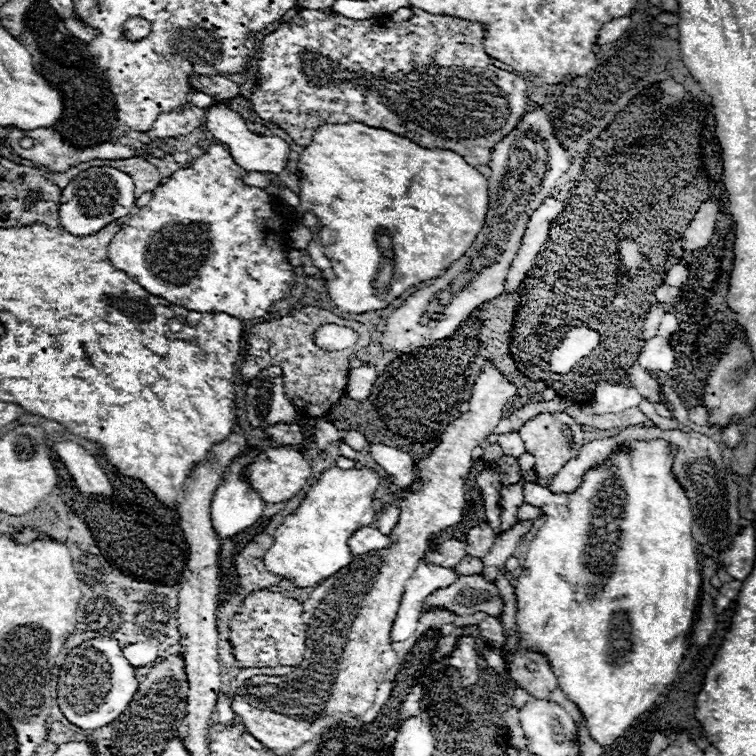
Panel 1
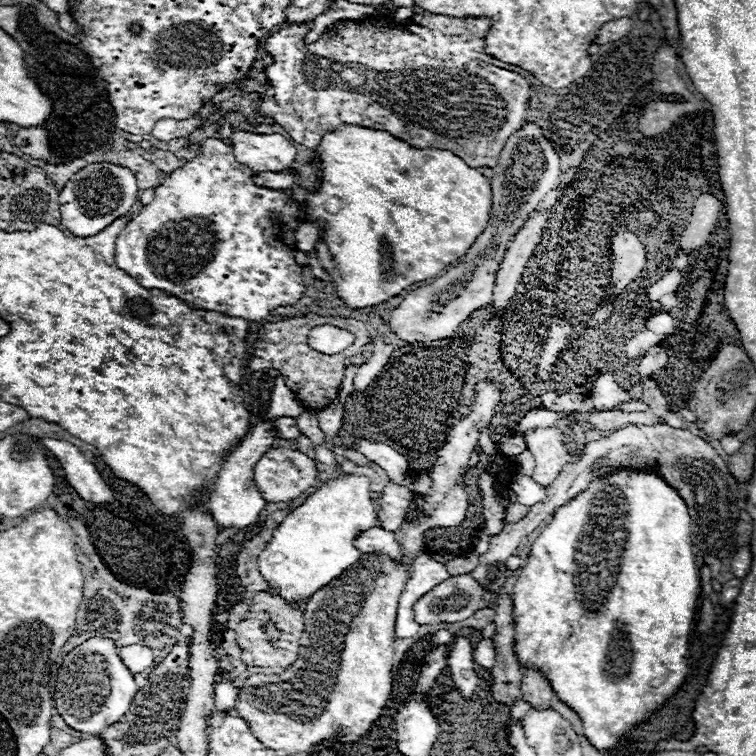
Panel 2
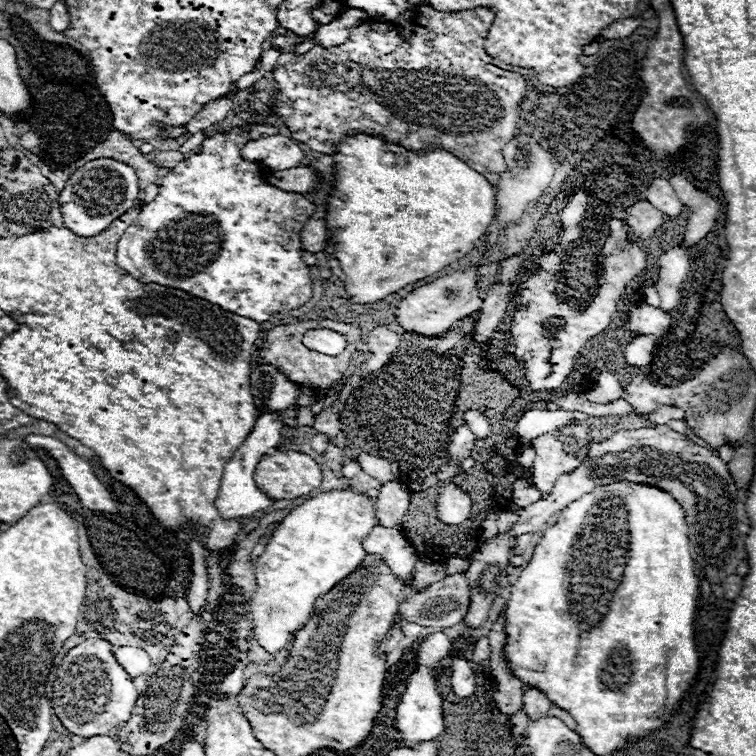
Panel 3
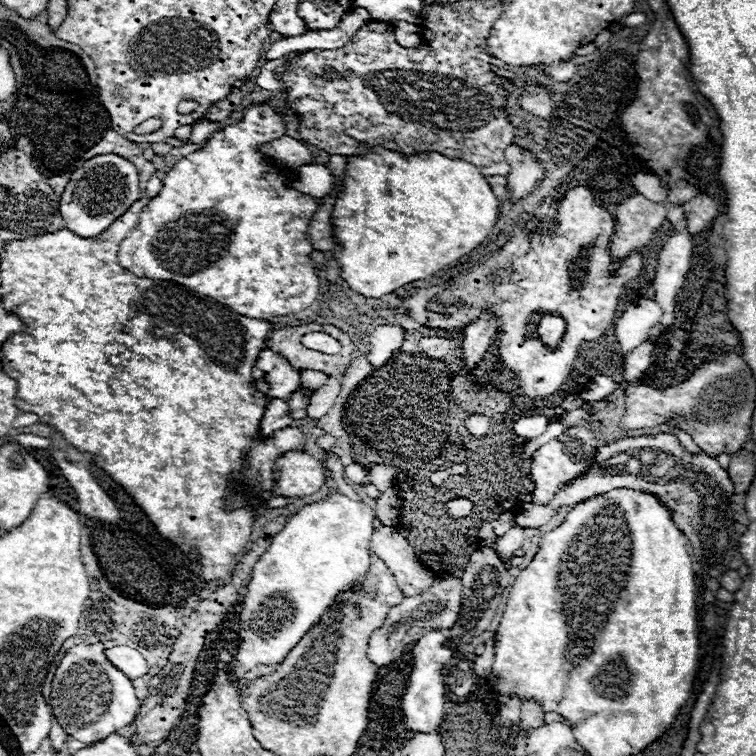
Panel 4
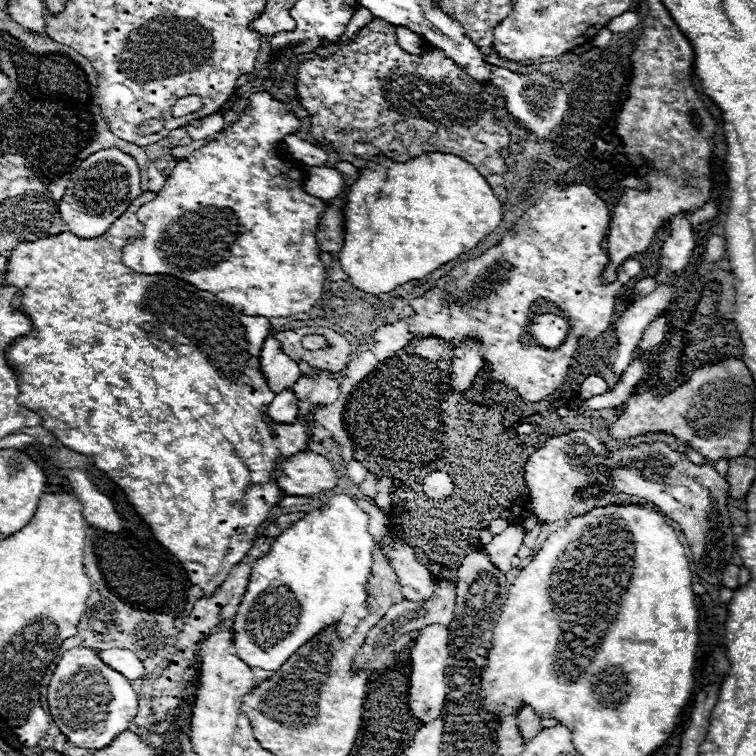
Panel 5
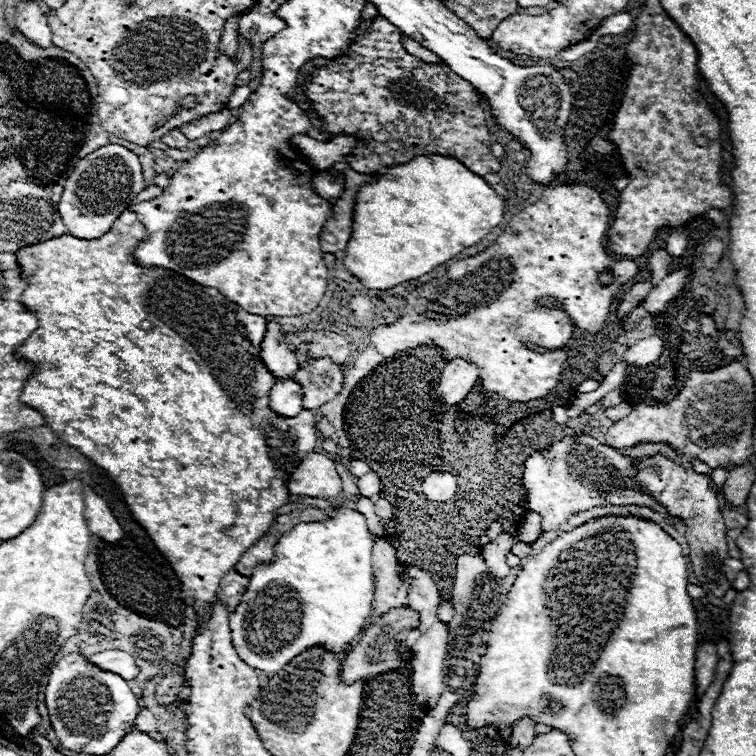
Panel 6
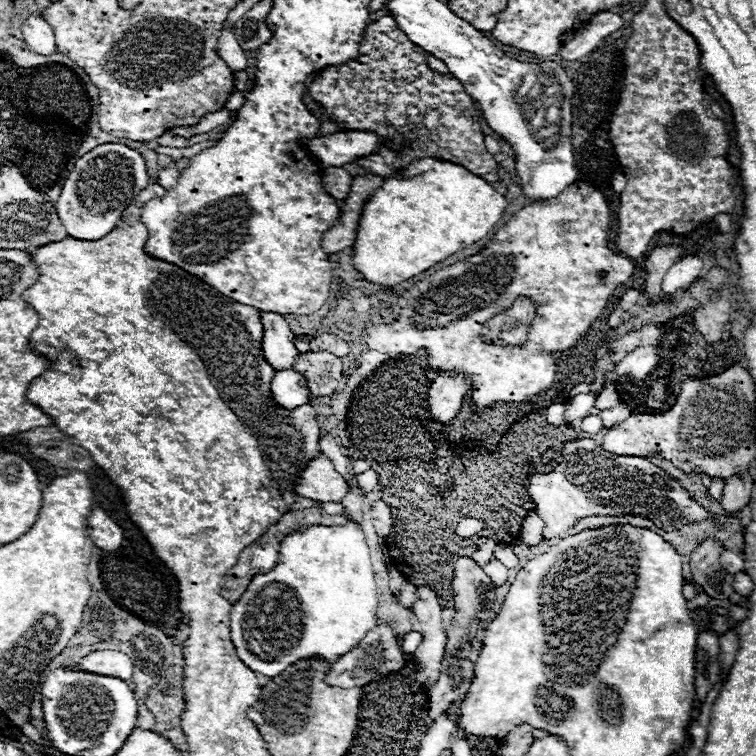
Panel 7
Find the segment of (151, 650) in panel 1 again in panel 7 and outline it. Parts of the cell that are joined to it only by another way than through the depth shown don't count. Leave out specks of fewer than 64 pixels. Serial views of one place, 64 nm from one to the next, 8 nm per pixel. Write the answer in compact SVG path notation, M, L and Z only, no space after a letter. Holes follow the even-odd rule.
M96 650L80 658L76 668L80 668L82 672L96 672L100 676L116 676L120 680L130 680L134 666L132 666L132 660L122 652Z

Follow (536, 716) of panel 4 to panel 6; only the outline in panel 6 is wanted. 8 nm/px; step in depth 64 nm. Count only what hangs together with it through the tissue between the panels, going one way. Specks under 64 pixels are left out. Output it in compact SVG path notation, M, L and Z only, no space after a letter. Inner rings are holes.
M522 718L522 720L518 720L514 726L512 726L512 736L510 736L510 740L508 740L508 744L512 746L512 748L528 748L528 744L532 744L532 740L536 738L536 734L534 734L534 722L530 720L530 718Z

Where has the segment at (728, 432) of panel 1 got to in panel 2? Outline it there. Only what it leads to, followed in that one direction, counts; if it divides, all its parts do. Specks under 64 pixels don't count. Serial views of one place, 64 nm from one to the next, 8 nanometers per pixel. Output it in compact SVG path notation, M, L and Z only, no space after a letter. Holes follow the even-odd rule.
M734 434L724 436L724 438L720 440L720 444L722 444L722 450L724 450L728 456L732 456L732 452L736 452L736 450L742 446L742 442L738 440L738 436L734 436Z

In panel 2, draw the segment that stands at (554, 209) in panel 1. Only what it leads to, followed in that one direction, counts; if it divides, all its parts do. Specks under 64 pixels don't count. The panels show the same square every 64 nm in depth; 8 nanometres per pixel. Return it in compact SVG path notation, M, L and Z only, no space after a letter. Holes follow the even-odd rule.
M546 212L536 218L530 218L524 230L518 232L516 240L508 248L508 254L504 256L504 260L500 262L500 268L496 274L496 292L492 294L492 302L490 302L494 308L494 316L502 316L506 306L514 298L516 286L520 284L526 262L540 242L540 234L542 234L542 226L546 218L548 218Z

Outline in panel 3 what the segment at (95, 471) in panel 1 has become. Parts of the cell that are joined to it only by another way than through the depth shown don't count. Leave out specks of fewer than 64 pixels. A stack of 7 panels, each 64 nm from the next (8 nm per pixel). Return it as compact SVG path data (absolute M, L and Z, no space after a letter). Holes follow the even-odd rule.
M38 434L24 436L24 442L28 442L32 448L48 450L60 462L60 470L64 478L74 488L76 496L80 498L80 504L86 510L102 512L102 514L116 514L116 504L110 492L94 476L90 464L80 460L74 452L70 452L68 446L64 446L60 440L54 440L50 436L38 436Z

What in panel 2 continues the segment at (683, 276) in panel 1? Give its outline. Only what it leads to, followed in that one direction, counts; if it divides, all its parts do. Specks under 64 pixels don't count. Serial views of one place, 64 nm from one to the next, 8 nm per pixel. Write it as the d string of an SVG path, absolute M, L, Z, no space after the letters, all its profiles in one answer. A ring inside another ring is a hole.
M679 270L668 271L660 280L658 280L653 286L648 288L648 295L652 301L659 301L657 292L673 292L680 285L683 279L682 273ZM655 290L655 293L653 292Z

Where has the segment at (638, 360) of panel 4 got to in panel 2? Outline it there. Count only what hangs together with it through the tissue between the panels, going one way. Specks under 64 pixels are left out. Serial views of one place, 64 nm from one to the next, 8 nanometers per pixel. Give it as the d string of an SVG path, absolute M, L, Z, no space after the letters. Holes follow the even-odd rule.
M644 329L642 332L638 332L634 338L629 340L624 347L624 352L631 360L640 359L657 343L659 343L657 335Z

